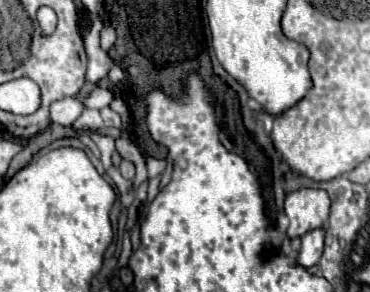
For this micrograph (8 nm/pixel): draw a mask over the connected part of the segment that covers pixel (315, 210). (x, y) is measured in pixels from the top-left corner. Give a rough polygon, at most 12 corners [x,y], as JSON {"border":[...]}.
{"border":[[322,188],[286,196],[288,238],[326,224],[330,196]]}

